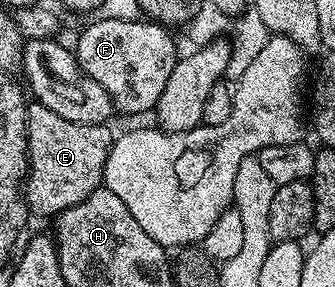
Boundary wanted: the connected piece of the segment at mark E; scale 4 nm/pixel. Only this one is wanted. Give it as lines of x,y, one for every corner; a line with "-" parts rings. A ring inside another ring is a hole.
36,101
30,102
27,107
27,141
29,142
29,174
26,175
23,184
23,198
25,200
26,208
30,212
33,211
37,215
49,215
49,217
56,217
63,209
71,209
71,205
79,205
79,201
83,201
98,187
102,186
105,178
105,166
107,165
107,157
111,153
111,145
113,144
115,135
114,132
109,132
110,128
103,123
96,123
95,125
79,125
79,121
66,121
64,117
59,117
59,113
51,113
51,109
47,109
42,103

